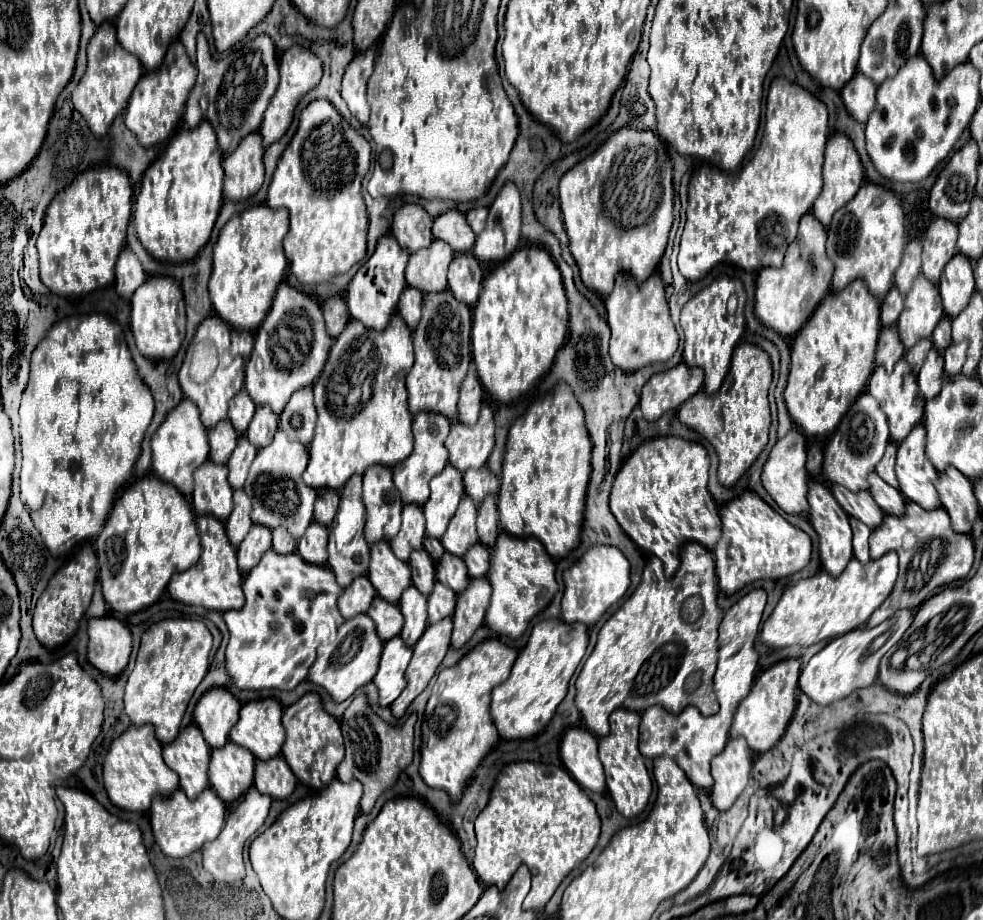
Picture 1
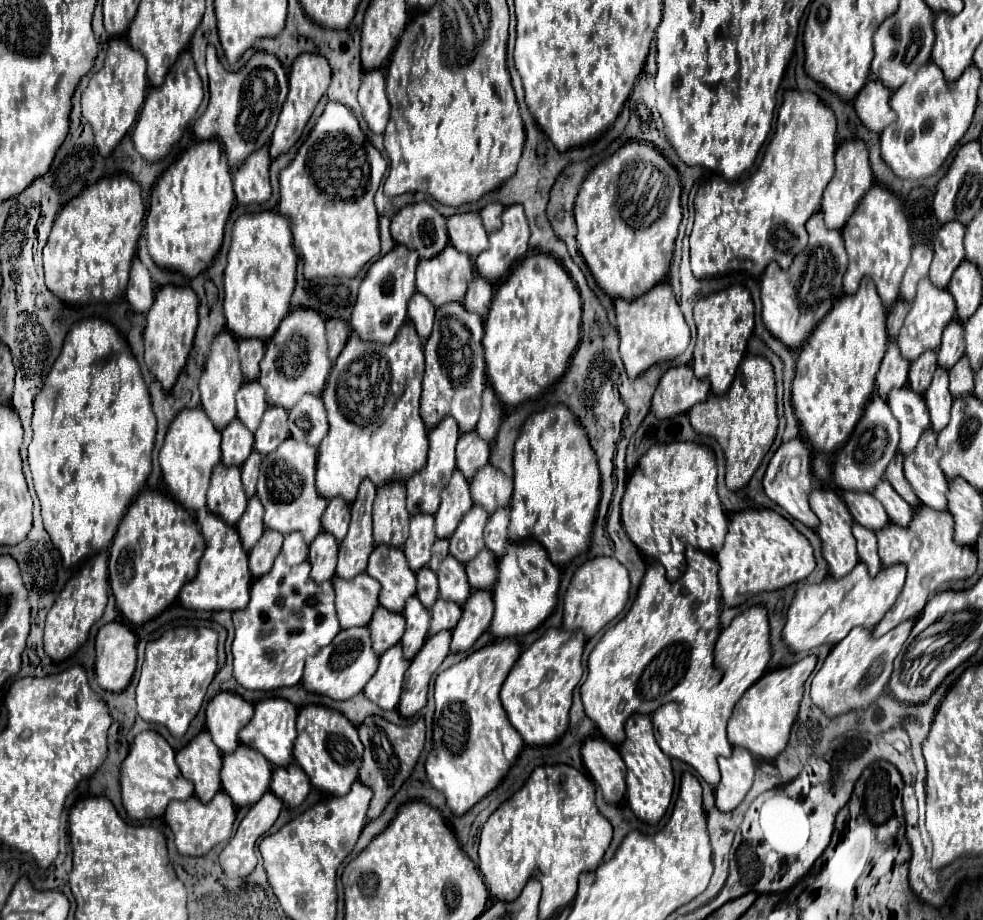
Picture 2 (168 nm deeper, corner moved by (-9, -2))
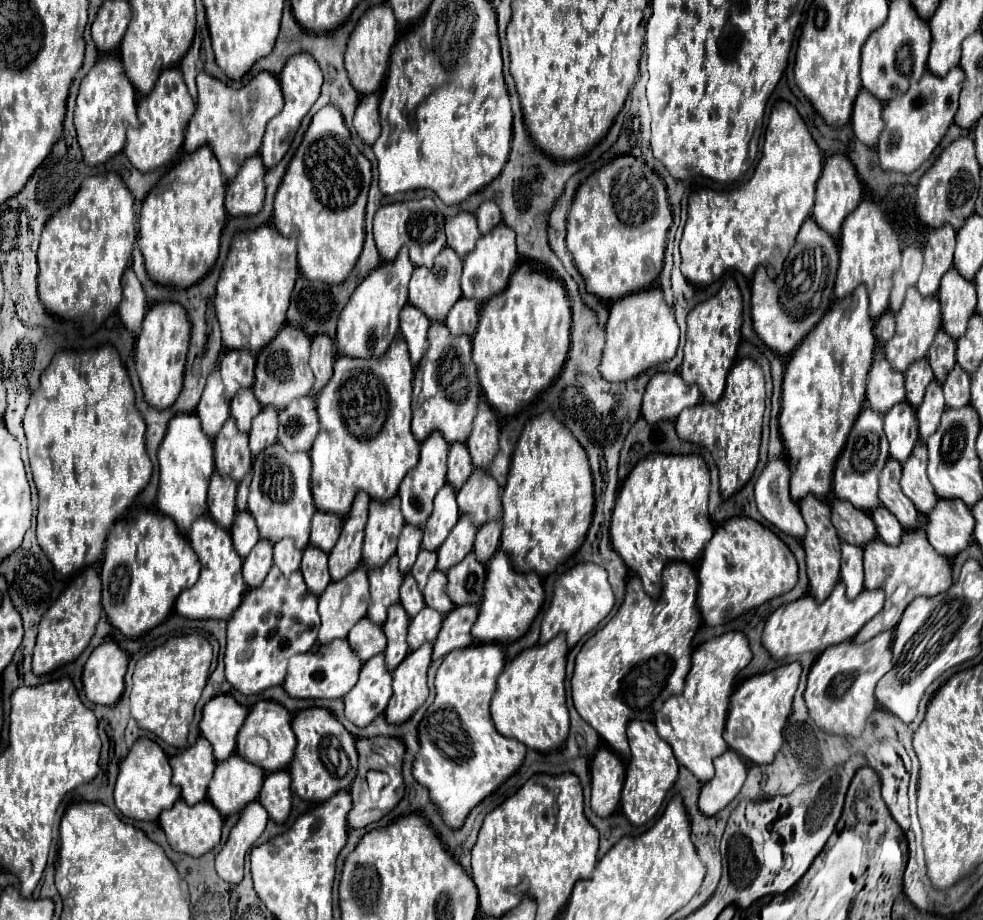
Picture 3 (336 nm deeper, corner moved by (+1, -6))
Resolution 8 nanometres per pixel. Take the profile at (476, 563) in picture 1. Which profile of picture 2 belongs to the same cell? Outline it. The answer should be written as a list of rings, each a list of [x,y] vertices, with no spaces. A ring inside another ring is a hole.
[[[482,550],[478,556],[464,564],[468,584],[472,590],[492,590],[494,580],[498,576],[496,556],[490,550]]]

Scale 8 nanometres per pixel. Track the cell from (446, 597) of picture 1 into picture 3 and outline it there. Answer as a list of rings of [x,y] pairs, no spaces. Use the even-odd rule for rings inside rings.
[[[424,608],[420,614],[416,614],[408,628],[410,650],[420,648],[424,642],[434,642],[442,628],[442,620],[444,620],[444,616],[432,608]]]

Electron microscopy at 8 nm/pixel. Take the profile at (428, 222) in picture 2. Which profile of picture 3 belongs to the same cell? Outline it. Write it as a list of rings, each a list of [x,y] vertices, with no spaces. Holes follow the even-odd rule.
[[[432,198],[422,200],[408,200],[408,202],[394,202],[378,208],[374,216],[374,240],[378,252],[384,260],[394,260],[402,246],[408,246],[410,260],[414,266],[434,266],[434,258],[446,246],[444,236],[444,216],[438,212]]]

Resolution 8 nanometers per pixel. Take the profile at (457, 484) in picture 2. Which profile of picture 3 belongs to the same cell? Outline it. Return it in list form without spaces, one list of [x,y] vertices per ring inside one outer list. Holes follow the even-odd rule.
[[[446,482],[444,488],[436,494],[434,512],[432,512],[432,516],[428,518],[428,522],[424,526],[422,548],[438,550],[440,544],[450,534],[450,530],[454,528],[454,524],[458,522],[458,516],[460,516],[460,510],[458,510],[458,504],[456,504],[456,492]]]

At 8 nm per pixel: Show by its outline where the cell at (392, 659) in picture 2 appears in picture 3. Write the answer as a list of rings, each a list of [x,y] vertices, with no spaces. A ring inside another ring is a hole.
[[[376,654],[362,666],[356,686],[344,696],[346,718],[358,726],[366,726],[386,710],[390,696],[392,674],[386,668],[384,656]]]

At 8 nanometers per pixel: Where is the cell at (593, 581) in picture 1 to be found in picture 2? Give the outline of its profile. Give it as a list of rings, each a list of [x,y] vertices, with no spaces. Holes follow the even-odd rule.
[[[594,558],[584,562],[566,594],[564,594],[564,620],[562,620],[562,628],[566,630],[582,630],[586,634],[586,638],[592,638],[600,628],[604,628],[610,620],[614,620],[626,606],[628,602],[628,588],[630,588],[630,578],[628,578],[628,570],[614,558]]]

